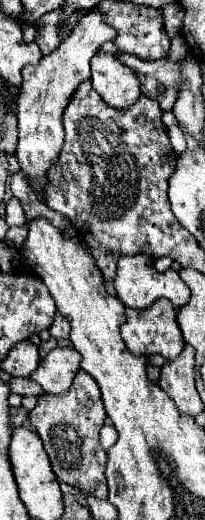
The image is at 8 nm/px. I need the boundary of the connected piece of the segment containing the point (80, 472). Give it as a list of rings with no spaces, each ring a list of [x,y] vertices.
[[[82,369],[76,373],[72,387],[62,395],[40,395],[38,405],[30,411],[30,423],[36,427],[40,439],[44,441],[44,449],[50,457],[52,471],[56,477],[64,483],[70,483],[78,487],[82,493],[106,497],[108,485],[106,485],[106,461],[108,455],[100,445],[98,431],[104,425],[106,411],[102,405],[100,389],[88,373]]]

